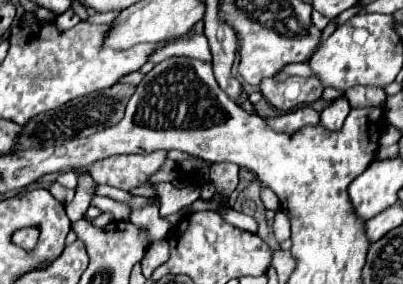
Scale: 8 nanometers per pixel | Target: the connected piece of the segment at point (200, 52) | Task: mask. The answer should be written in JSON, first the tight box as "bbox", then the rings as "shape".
{"bbox":[149,21,211,64],"shape":[[[199,21],[189,33],[171,40],[164,47],[157,49],[151,54],[149,61],[157,64],[171,56],[193,57],[193,59],[211,61],[209,43],[207,43],[207,37],[203,33],[203,21]]]}

